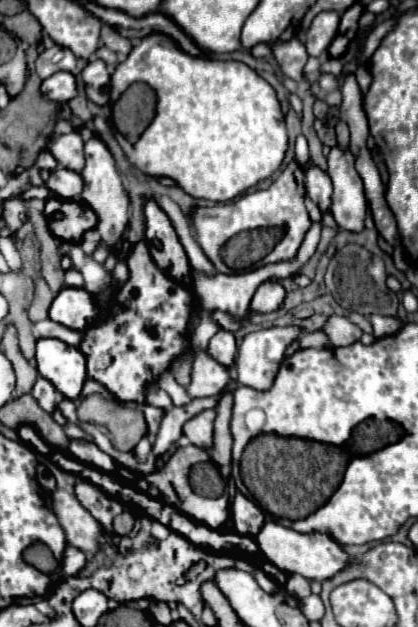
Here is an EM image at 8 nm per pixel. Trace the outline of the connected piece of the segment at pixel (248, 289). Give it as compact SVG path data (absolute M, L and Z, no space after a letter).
M314 222L312 228L308 230L308 234L304 236L300 248L298 248L298 256L294 256L294 260L284 260L284 262L278 262L278 264L266 264L262 268L256 268L254 272L242 272L242 274L216 274L216 276L208 276L204 272L196 272L192 270L190 278L192 278L192 288L194 292L198 294L200 298L200 304L204 310L224 310L224 312L230 312L232 316L236 318L246 318L248 310L250 310L250 300L256 292L256 288L266 282L266 280L284 280L284 278L292 278L294 274L298 274L302 270L302 266L314 256L316 252L316 246L318 246L318 240L320 240L320 228L322 224Z

